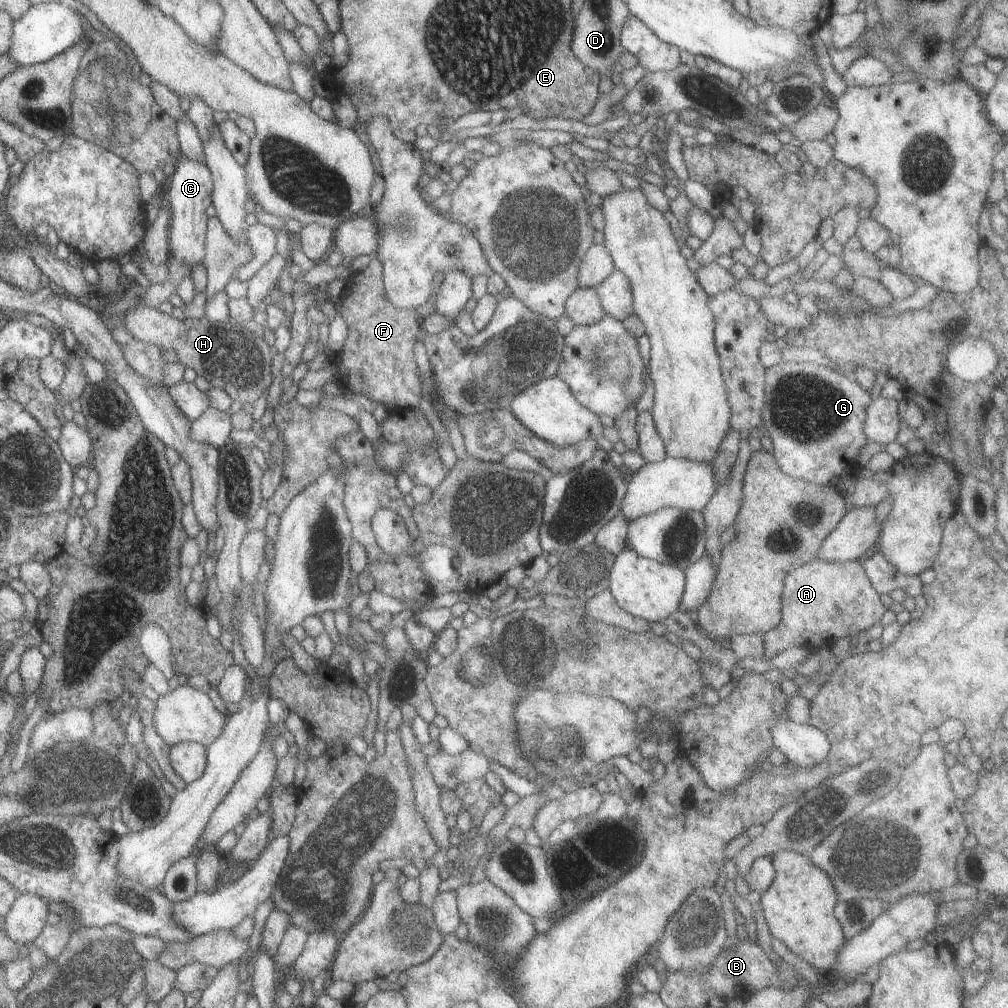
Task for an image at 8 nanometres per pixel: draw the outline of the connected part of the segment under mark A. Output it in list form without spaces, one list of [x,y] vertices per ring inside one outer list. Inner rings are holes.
[[[812,559],[789,571],[783,579],[781,591],[781,608],[779,624],[760,634],[763,640],[764,657],[772,657],[791,647],[808,647],[810,650],[824,646],[827,638],[842,638],[866,632],[870,626],[878,623],[886,608],[879,601],[879,595],[871,586],[861,568],[861,559],[847,562],[825,562]]]

